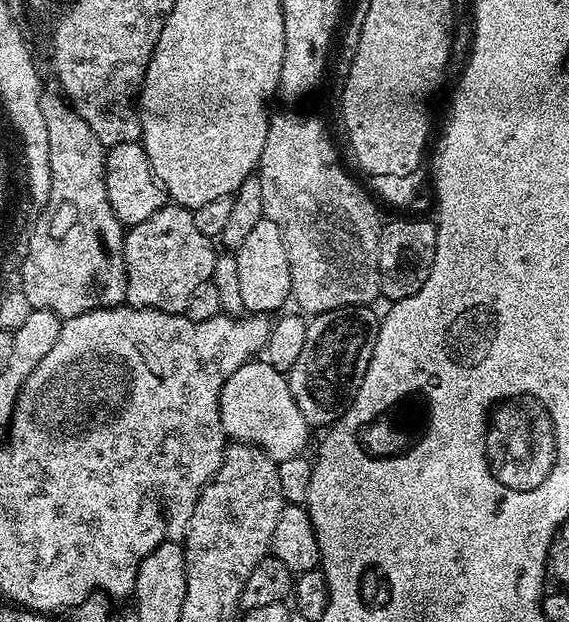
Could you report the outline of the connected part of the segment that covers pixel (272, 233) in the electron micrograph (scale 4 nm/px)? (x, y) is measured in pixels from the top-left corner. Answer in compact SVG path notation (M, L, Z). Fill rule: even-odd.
M266 218L259 220L245 242L241 242L234 257L237 262L237 286L241 288L241 302L248 313L275 314L283 308L283 303L291 300L289 258L285 254L281 230L277 230L277 222Z

